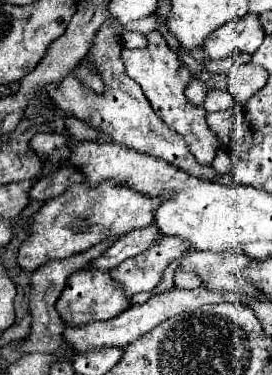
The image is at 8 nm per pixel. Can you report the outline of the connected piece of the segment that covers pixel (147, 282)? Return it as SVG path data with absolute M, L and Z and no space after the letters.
M162 237L148 251L126 259L122 265L112 269L112 275L124 285L124 291L128 295L152 291L160 283L166 265L178 259L178 255L182 255L182 251L188 249L190 245L184 239Z

